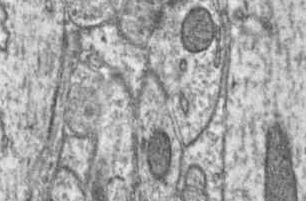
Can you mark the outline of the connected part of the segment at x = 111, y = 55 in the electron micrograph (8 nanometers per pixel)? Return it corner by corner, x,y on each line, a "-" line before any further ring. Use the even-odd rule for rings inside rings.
116,21
106,22
99,26
80,28
78,42
81,51
94,51
113,73
118,76
127,87
130,95
136,101
142,91
144,77
149,70
148,52
146,47
139,47
129,42
120,32

